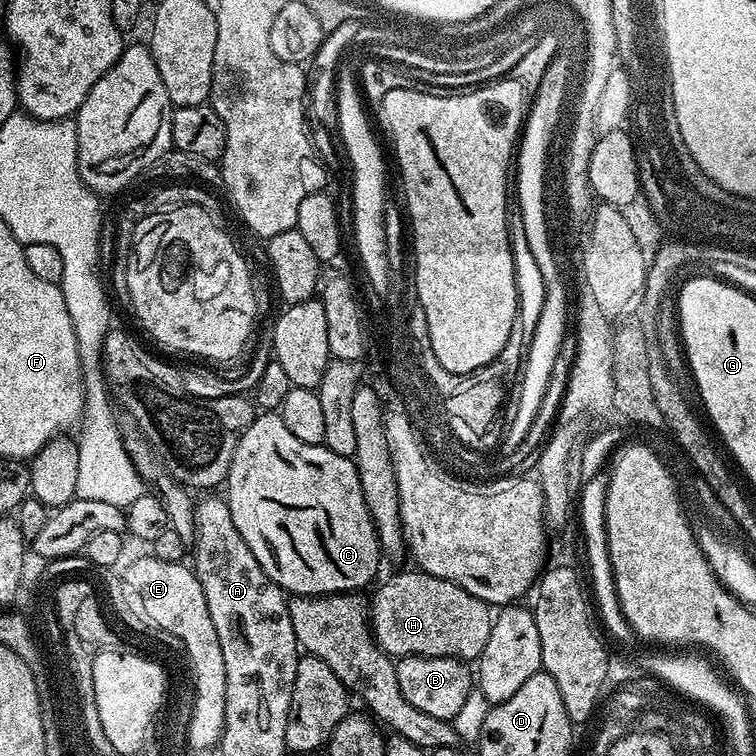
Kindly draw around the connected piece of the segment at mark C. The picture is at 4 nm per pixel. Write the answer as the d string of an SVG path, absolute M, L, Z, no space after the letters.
M264 410L257 415L252 424L246 431L240 435L238 446L234 450L234 458L230 462L230 470L226 481L226 499L230 506L230 518L234 518L234 526L238 534L250 546L250 554L258 558L262 570L276 583L279 588L283 588L285 593L292 596L333 596L336 592L354 592L359 593L360 588L364 588L376 576L376 571L380 568L382 553L380 551L380 539L376 533L376 523L372 520L370 510L366 506L366 498L362 494L362 486L358 478L356 461L351 456L334 454L325 444L307 444L298 442L290 430L286 430L286 422L282 422L279 411Z

